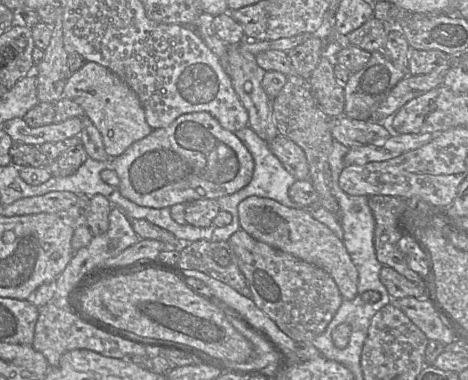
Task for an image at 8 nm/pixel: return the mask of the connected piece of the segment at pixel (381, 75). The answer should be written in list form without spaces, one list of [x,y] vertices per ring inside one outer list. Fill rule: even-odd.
[[[382,50],[372,52],[367,64],[360,71],[352,73],[344,86],[344,114],[360,121],[370,120],[376,107],[385,99],[391,89],[407,75],[408,71],[396,68]]]

